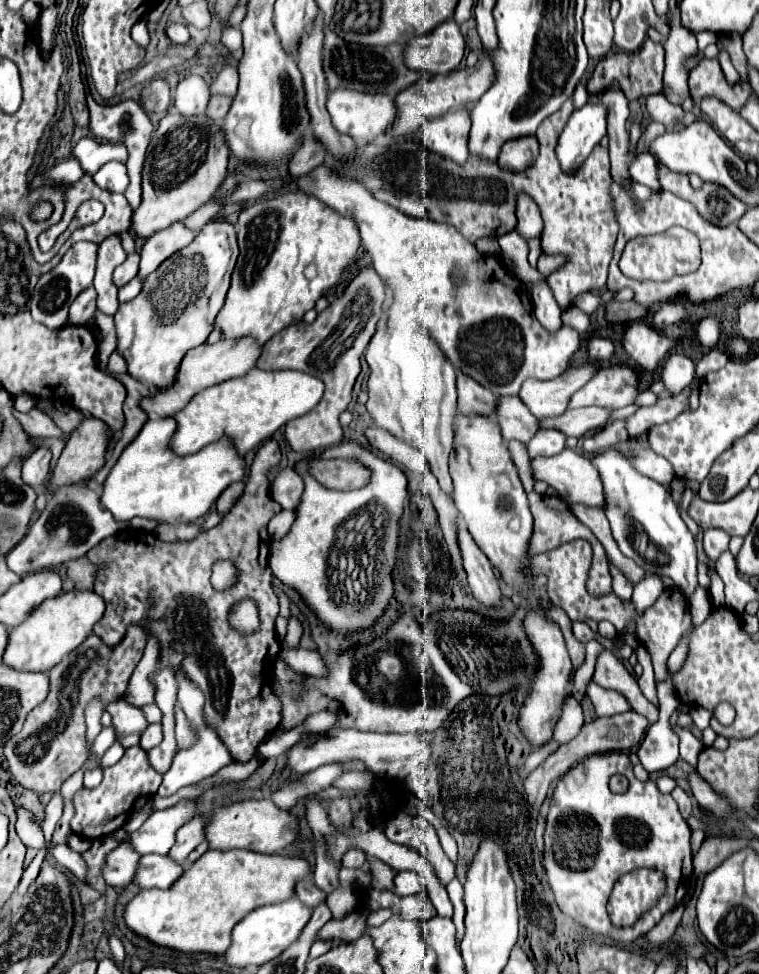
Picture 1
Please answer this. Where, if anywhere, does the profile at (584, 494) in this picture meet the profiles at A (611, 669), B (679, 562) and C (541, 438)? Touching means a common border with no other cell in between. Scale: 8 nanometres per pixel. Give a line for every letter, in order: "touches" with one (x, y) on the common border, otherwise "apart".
A: apart
B: touches (600, 480)
C: touches (548, 456)

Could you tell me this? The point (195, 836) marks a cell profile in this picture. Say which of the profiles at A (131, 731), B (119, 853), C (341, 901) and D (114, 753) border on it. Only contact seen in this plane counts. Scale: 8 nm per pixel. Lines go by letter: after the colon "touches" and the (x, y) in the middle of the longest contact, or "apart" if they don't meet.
A: apart
B: apart
C: apart
D: apart

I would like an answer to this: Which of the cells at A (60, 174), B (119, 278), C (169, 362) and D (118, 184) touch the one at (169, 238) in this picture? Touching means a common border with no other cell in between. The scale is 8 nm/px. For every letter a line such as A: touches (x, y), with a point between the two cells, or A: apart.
A: apart
B: touches (138, 265)
C: touches (171, 255)
D: apart

